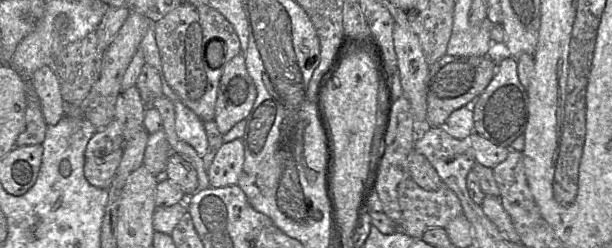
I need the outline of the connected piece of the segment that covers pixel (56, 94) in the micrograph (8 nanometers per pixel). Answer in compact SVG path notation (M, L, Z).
M52 66L36 70L29 84L35 90L41 105L44 120L48 126L56 125L64 116L64 100L60 82Z

